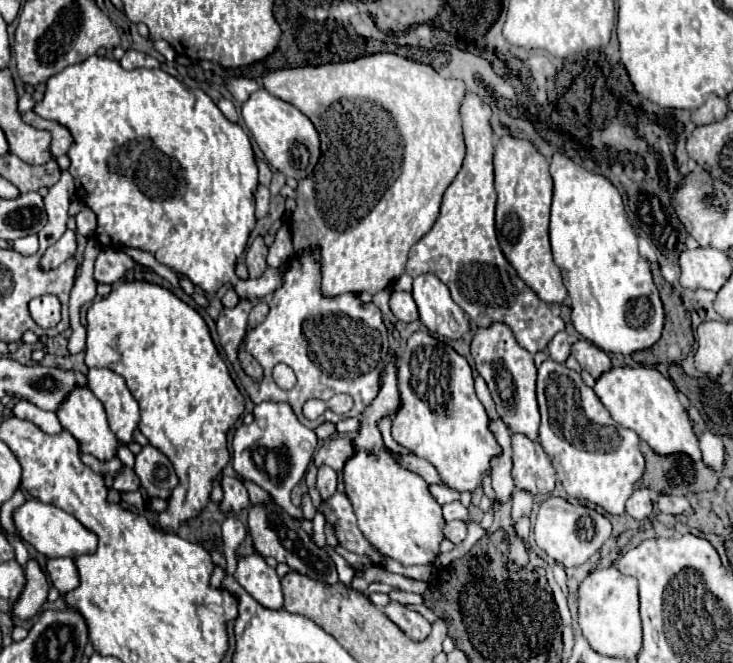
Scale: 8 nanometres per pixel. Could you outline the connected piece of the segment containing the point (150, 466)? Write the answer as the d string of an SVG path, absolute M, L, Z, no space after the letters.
M145 445L135 455L135 473L149 497L169 499L171 489L177 485L171 461L153 445Z

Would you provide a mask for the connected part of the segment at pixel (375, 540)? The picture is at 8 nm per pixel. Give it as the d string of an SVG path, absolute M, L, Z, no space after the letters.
M389 355L381 371L379 395L361 413L359 431L351 439L353 455L343 467L343 483L355 509L357 525L371 545L403 565L431 565L437 561L439 545L445 539L441 507L429 493L429 485L423 477L399 467L399 459L395 459L395 453L385 447L377 427L383 417L395 417L395 411L399 411L397 365L399 355Z

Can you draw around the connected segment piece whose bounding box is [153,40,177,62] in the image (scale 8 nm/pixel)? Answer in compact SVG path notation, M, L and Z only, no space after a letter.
M164 40L154 41L154 48L165 58L166 61L176 61L177 54L173 47Z

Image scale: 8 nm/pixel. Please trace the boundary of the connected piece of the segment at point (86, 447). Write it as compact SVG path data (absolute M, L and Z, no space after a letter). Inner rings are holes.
M87 385L73 387L55 413L57 413L63 429L67 429L77 441L81 441L81 449L85 453L91 453L91 455L95 455L97 459L103 459L103 461L109 461L109 459L115 457L117 437L113 435L113 431L107 425L103 403L99 403L99 399L95 399L93 391Z

